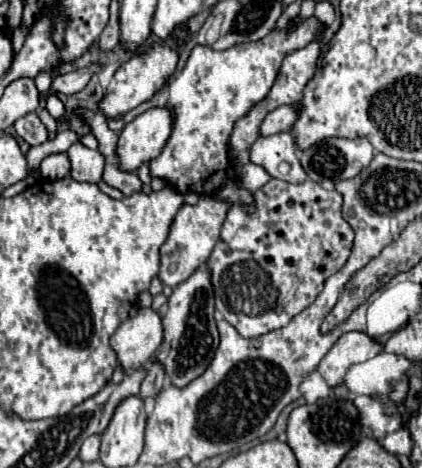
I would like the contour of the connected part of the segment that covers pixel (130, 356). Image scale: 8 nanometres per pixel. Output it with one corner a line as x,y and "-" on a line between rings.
139,308
133,318
127,318
111,336
111,348
117,364
129,372
145,366
163,342
161,318
151,308

